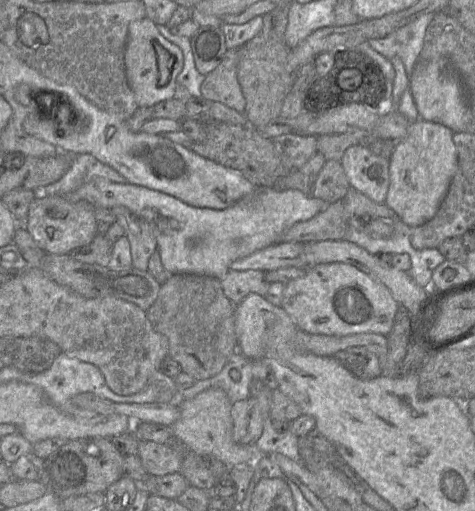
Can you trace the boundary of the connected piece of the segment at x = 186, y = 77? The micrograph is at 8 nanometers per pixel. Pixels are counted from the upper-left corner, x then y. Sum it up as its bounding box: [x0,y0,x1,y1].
[157,25,205,102]

